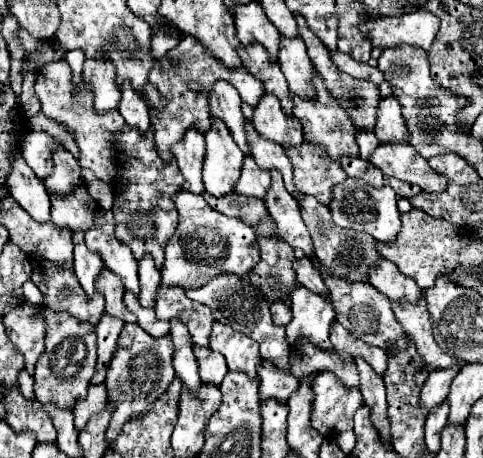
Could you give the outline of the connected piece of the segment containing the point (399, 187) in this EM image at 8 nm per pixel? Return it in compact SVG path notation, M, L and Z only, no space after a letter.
M393 178L393 190L401 198L413 198L413 196L417 196L421 192L421 188L417 188L417 186L409 184L409 182L401 182L397 178Z

